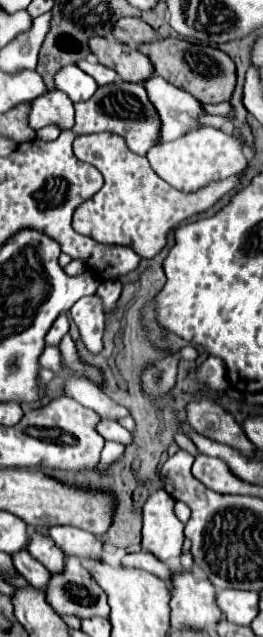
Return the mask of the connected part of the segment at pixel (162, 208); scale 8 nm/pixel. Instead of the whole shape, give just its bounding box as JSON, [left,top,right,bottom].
[73,133,239,259]

